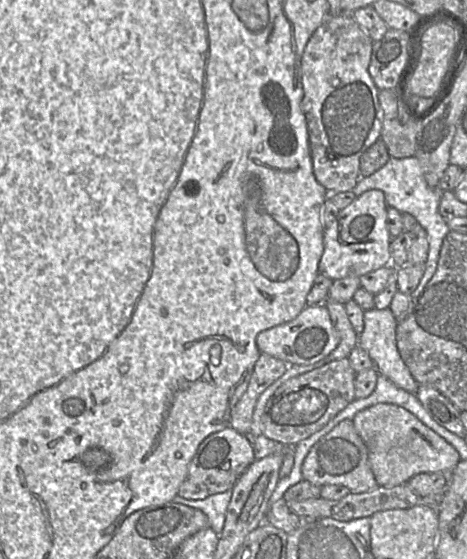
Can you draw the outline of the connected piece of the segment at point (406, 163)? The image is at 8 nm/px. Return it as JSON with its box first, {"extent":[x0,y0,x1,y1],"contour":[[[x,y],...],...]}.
{"extent":[352,156,450,286],"contour":[[[415,156],[409,158],[390,157],[387,163],[368,177],[360,177],[352,192],[359,196],[362,193],[379,189],[385,195],[388,206],[394,207],[401,213],[409,213],[427,233],[429,251],[425,264],[425,272],[418,286],[425,286],[437,269],[440,249],[445,236],[450,231],[447,220],[440,214],[439,205],[441,192],[428,186],[424,178],[423,167]]]}

